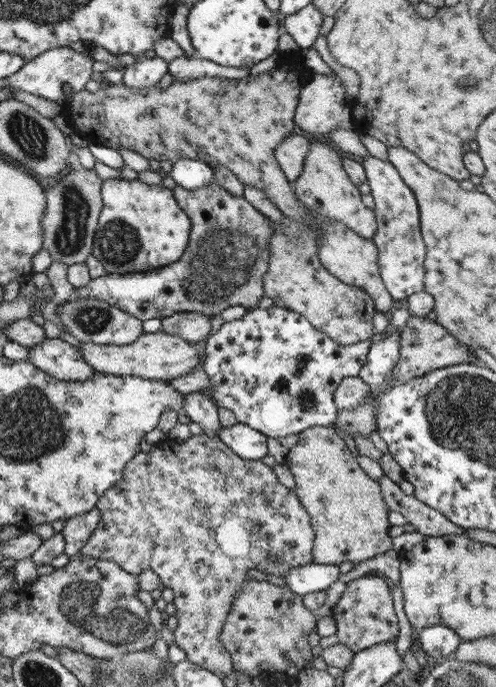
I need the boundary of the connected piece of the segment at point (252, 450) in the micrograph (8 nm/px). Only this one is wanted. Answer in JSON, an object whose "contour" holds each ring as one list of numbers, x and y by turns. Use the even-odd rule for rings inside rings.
{"contour":[[238,423,231,428,221,428,218,438,244,460,261,460,269,454,266,435,260,431]]}

